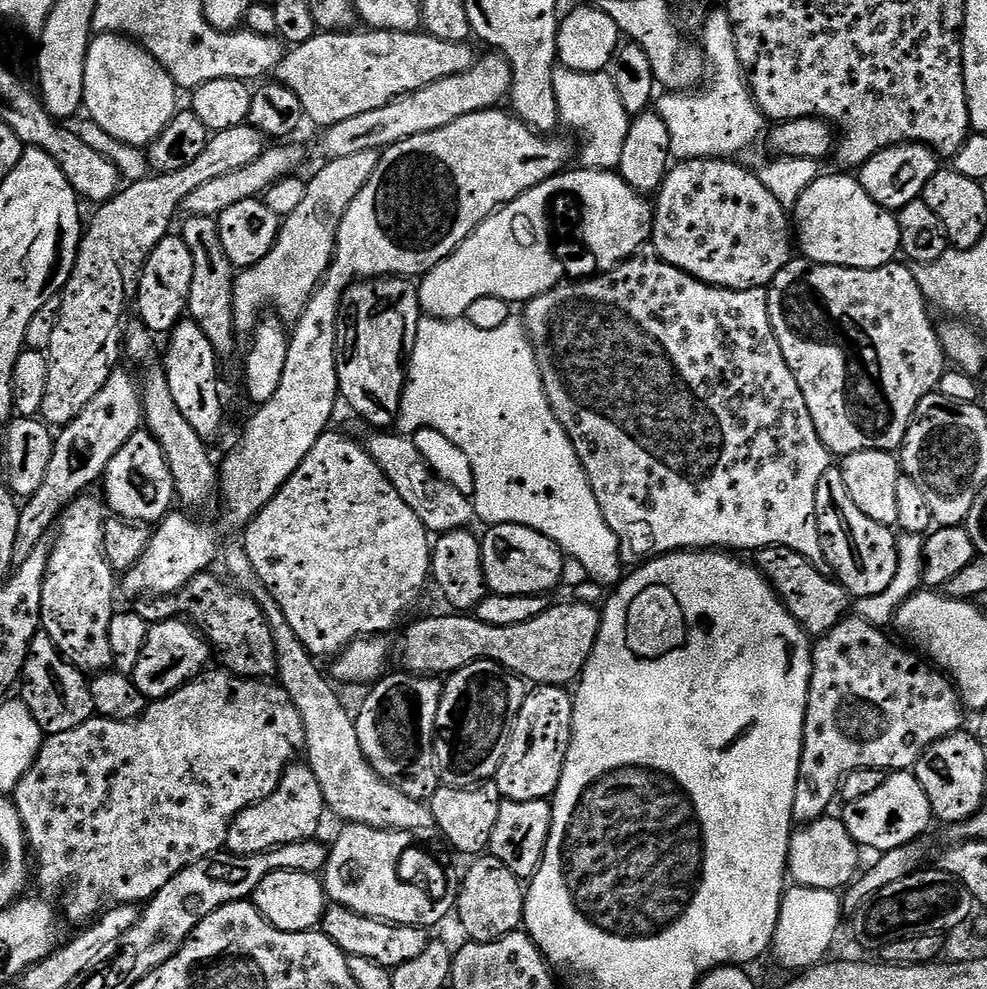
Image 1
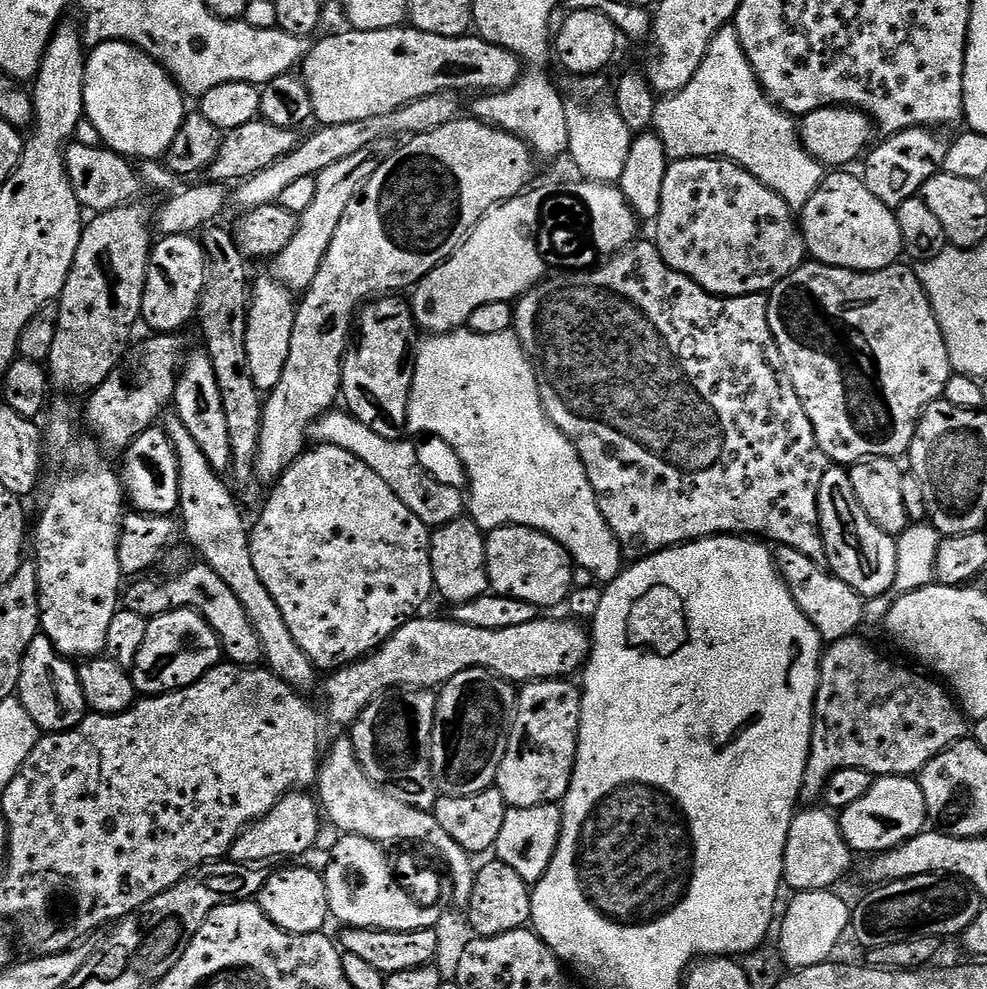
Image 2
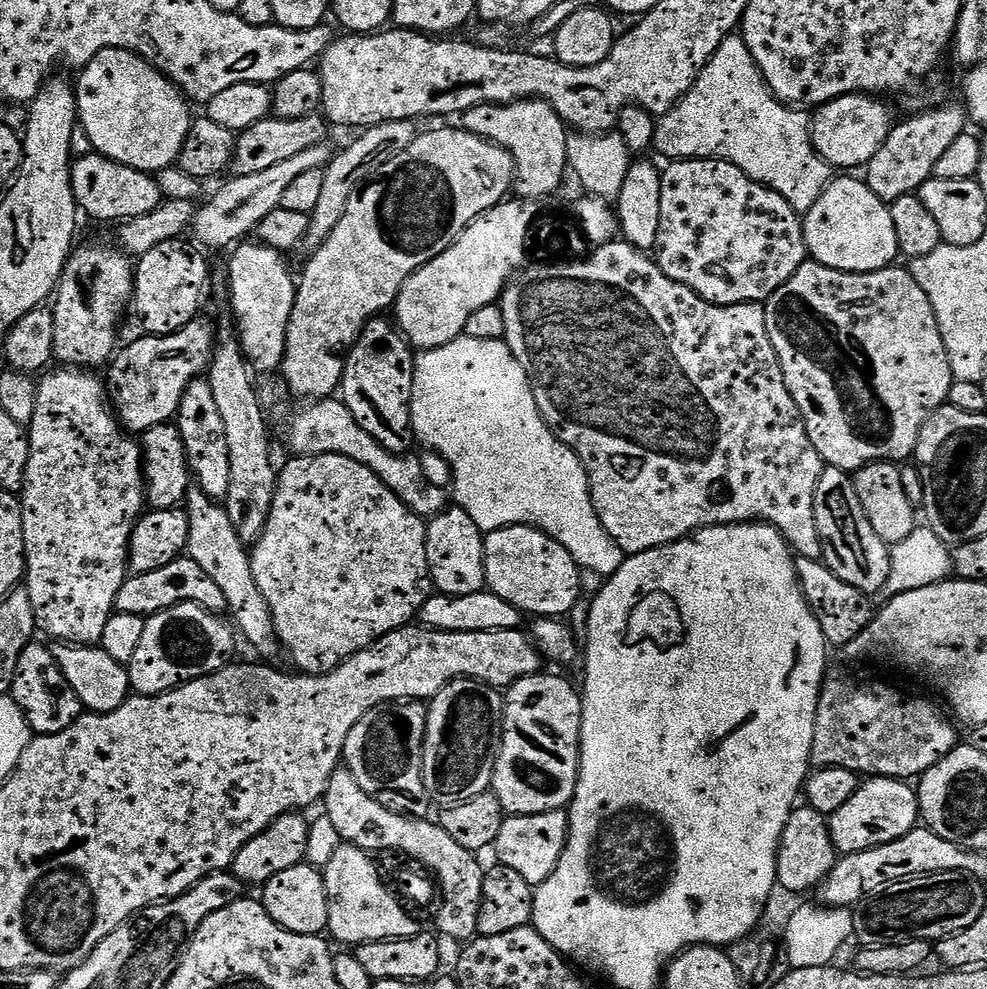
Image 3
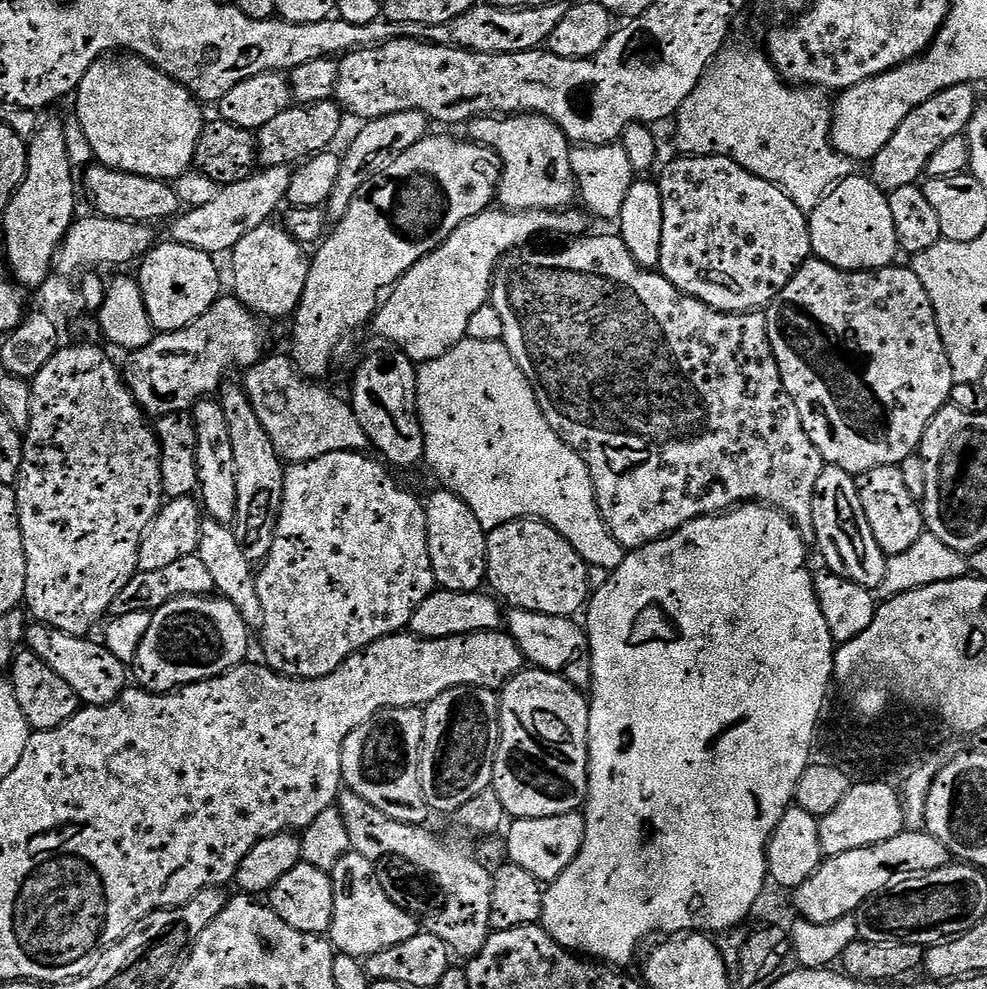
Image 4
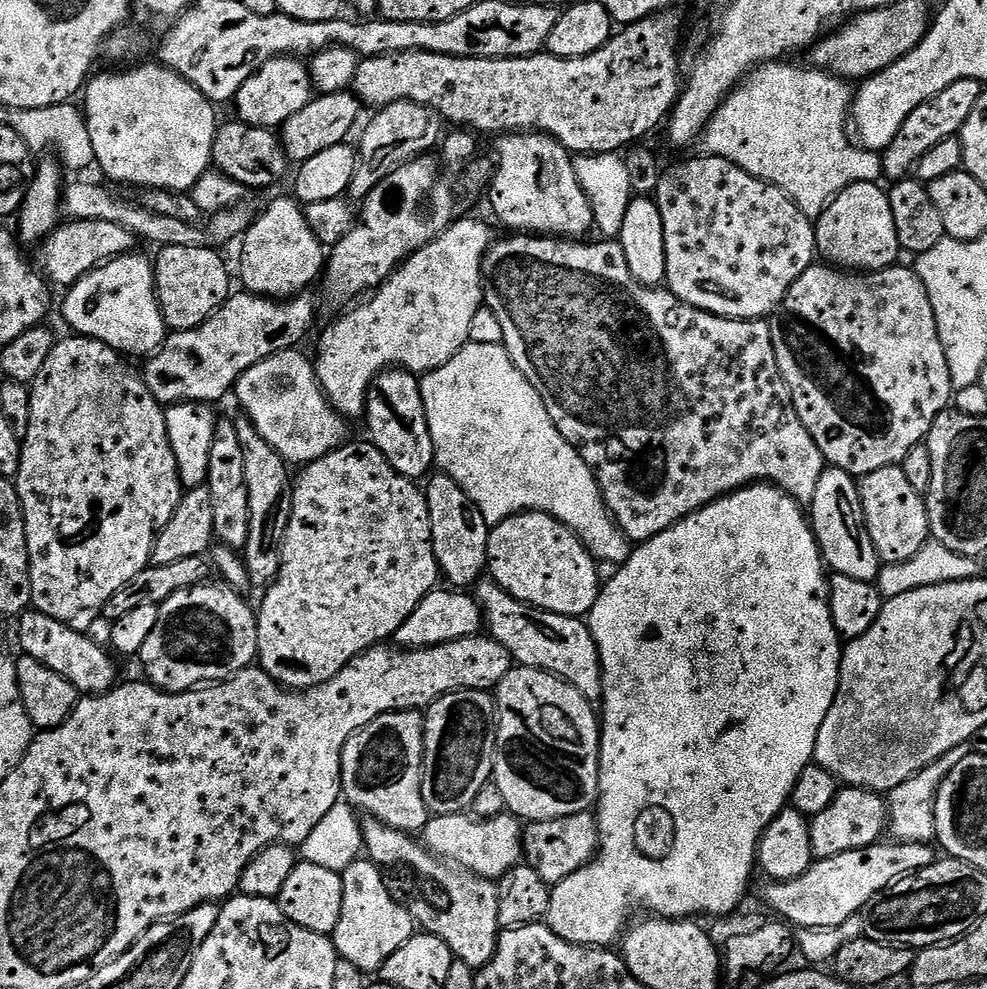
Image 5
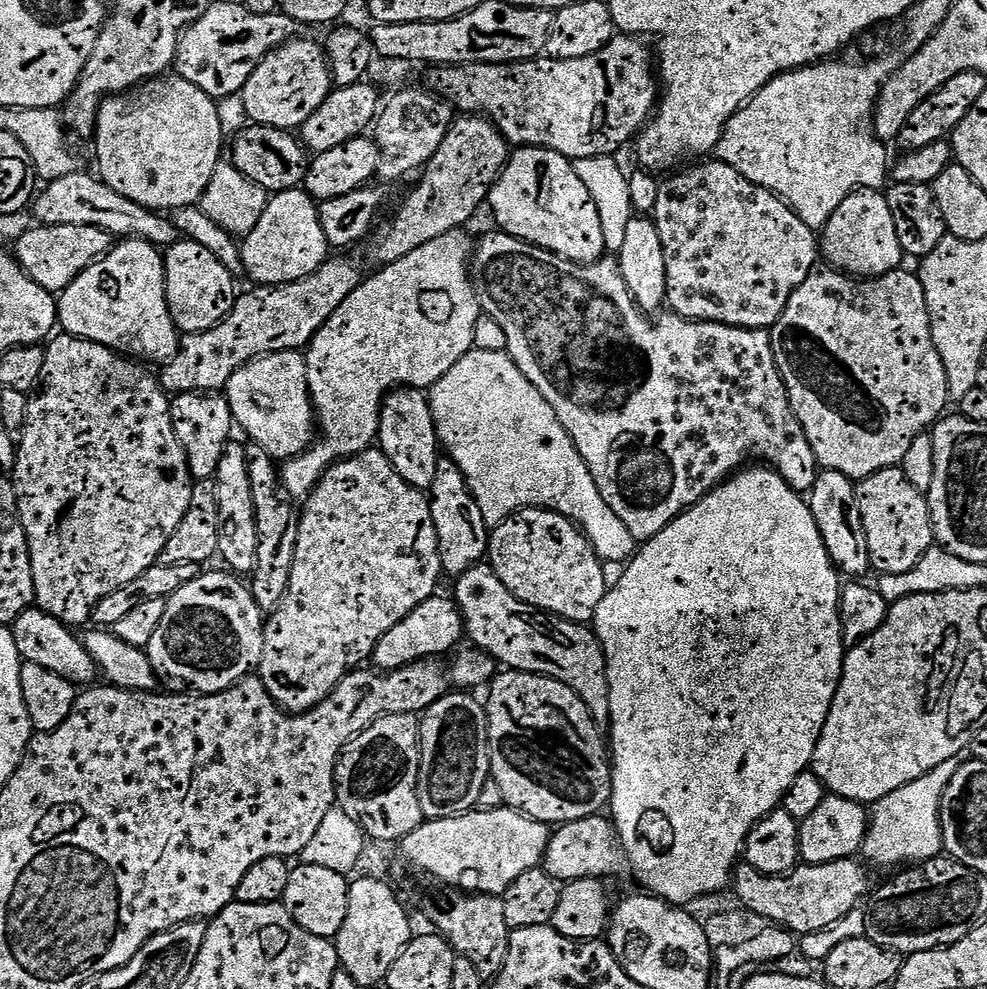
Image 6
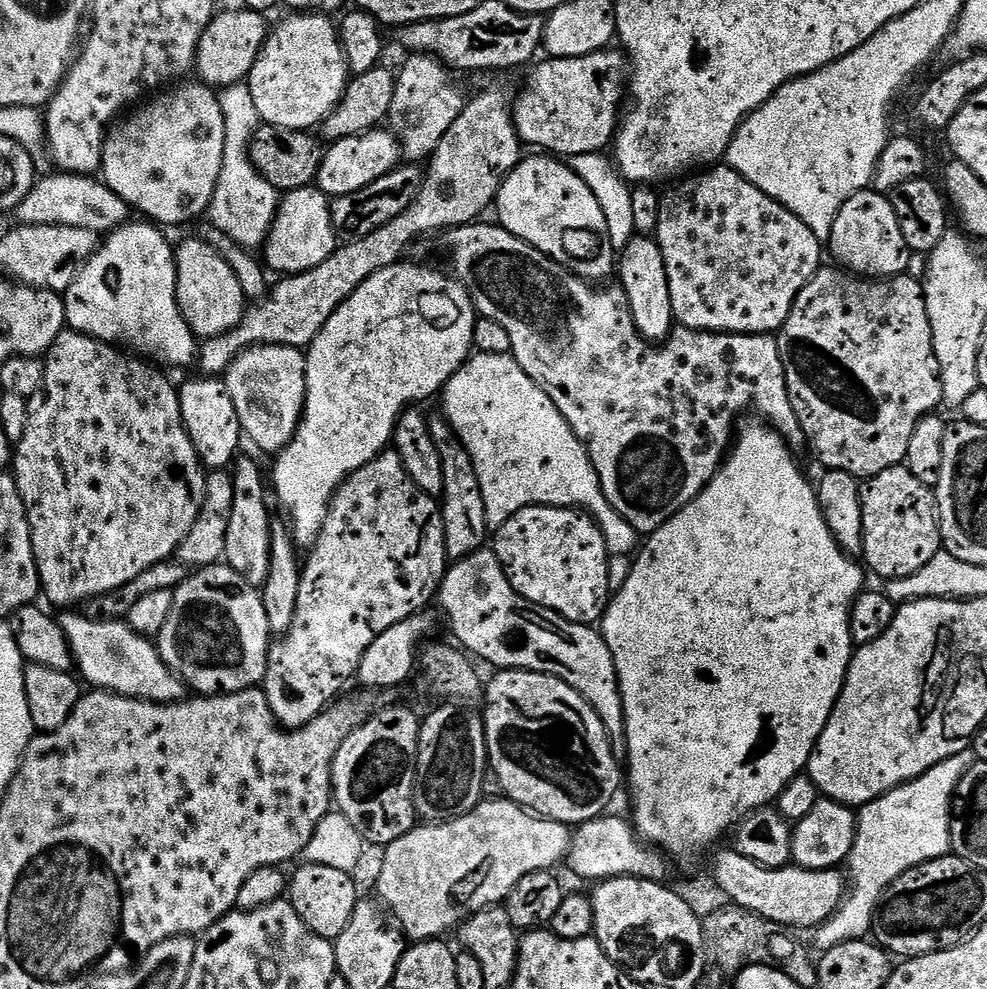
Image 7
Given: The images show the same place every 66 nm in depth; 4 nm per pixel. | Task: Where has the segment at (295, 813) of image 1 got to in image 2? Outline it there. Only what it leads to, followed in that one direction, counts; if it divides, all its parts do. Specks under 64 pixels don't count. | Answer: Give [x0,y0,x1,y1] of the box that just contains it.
[230,790,322,865]

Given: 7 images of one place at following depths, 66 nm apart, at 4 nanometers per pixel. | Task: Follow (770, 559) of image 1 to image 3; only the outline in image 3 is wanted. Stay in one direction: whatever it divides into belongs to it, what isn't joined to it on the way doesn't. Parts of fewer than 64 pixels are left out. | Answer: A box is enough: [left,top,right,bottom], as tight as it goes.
[796,556,874,646]

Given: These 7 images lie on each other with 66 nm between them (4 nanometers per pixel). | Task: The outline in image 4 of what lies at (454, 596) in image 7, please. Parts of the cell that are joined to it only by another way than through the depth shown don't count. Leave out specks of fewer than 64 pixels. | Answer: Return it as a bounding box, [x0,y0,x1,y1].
[506,608,592,690]

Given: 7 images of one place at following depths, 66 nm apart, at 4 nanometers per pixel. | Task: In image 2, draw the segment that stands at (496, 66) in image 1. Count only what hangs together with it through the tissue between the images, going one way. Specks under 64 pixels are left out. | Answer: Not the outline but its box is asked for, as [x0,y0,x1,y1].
[230,94,457,213]

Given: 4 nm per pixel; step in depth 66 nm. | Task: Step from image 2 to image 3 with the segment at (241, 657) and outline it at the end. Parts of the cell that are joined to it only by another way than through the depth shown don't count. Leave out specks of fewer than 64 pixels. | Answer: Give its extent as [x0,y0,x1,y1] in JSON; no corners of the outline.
[115,554,229,617]

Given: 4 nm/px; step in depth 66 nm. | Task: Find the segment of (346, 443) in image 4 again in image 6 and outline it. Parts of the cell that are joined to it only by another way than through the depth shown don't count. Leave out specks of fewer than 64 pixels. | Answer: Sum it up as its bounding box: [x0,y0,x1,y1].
[226,351,318,461]

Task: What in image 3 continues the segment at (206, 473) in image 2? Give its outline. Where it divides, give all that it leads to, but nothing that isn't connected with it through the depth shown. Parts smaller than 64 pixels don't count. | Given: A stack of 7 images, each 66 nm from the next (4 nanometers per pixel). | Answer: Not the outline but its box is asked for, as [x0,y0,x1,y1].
[186,486,282,661]

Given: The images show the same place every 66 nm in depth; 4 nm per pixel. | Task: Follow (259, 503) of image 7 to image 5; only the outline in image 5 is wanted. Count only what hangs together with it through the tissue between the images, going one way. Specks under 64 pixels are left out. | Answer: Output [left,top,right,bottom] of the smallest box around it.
[206,419,250,550]

